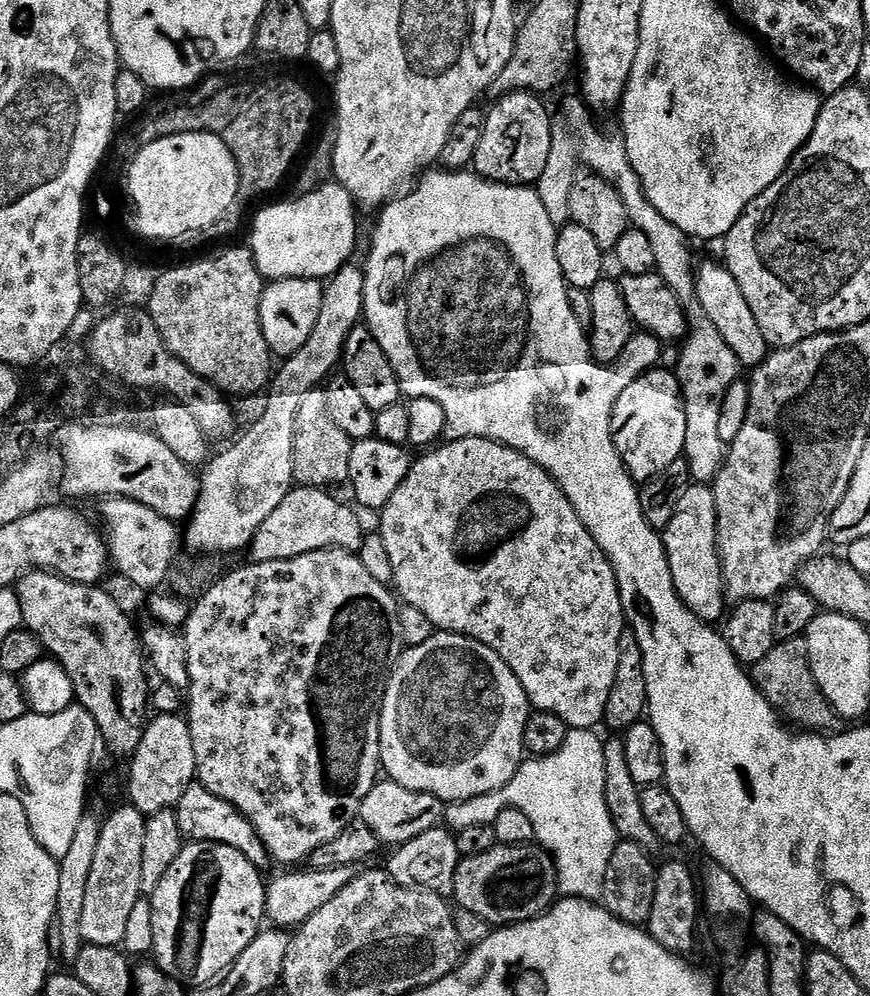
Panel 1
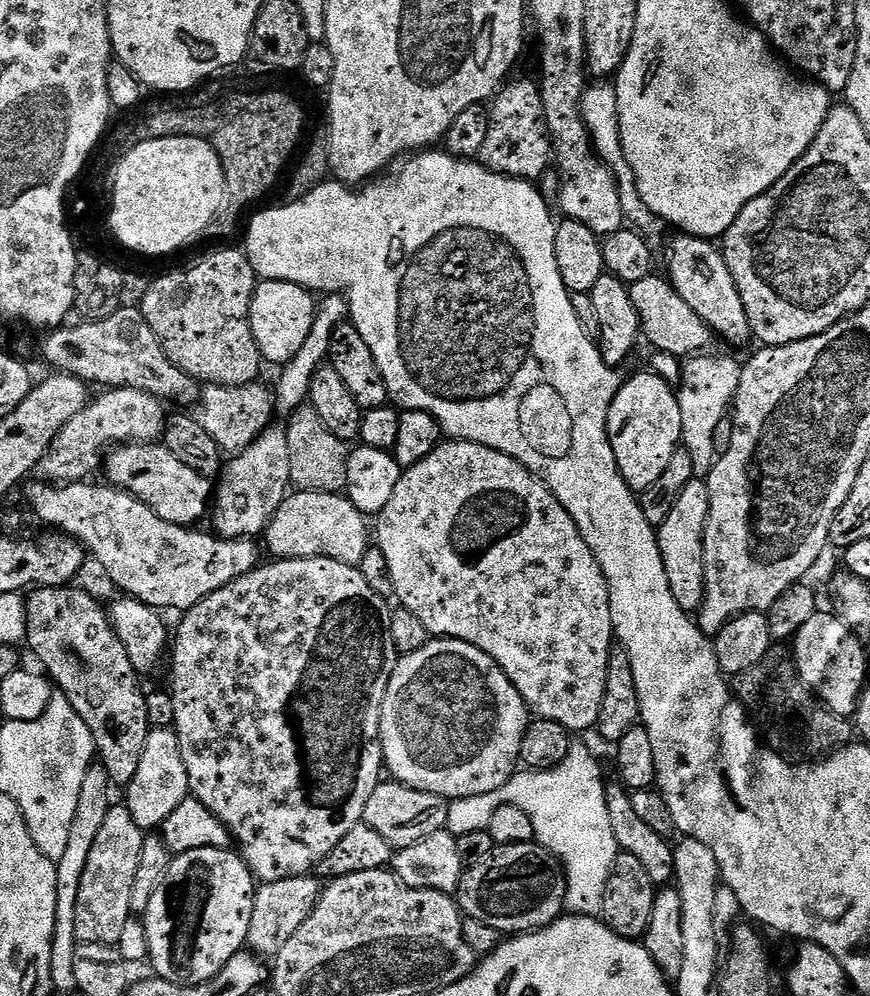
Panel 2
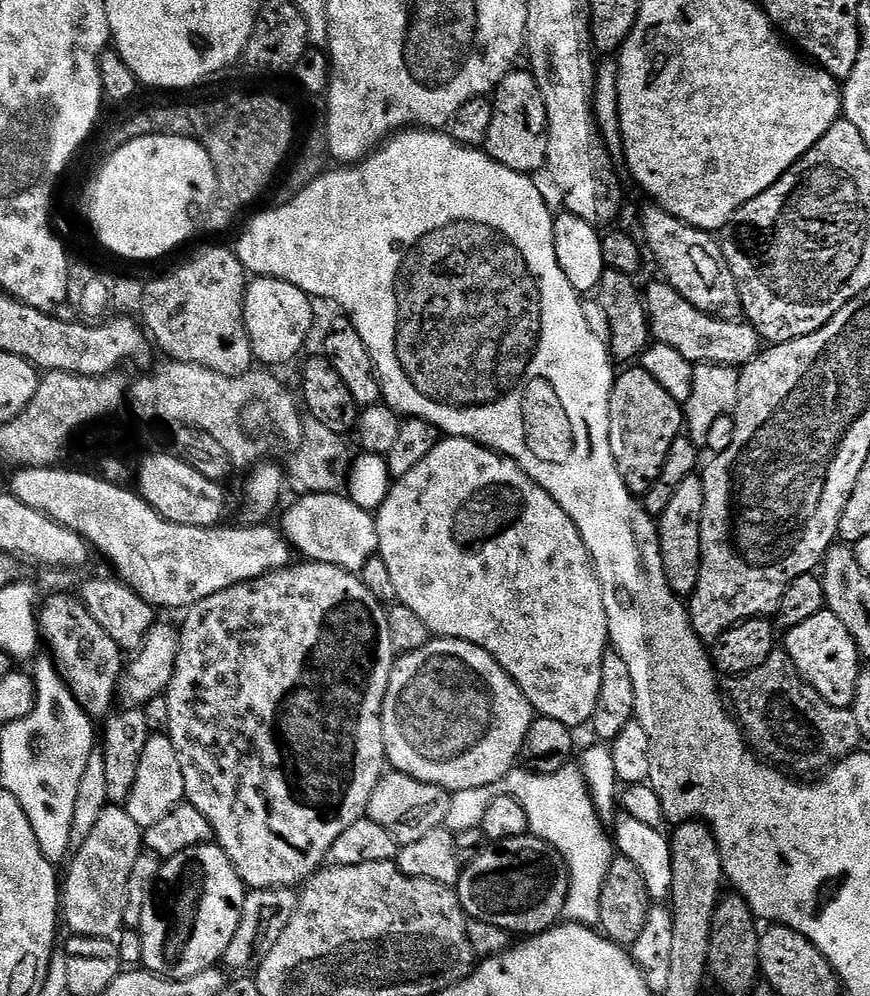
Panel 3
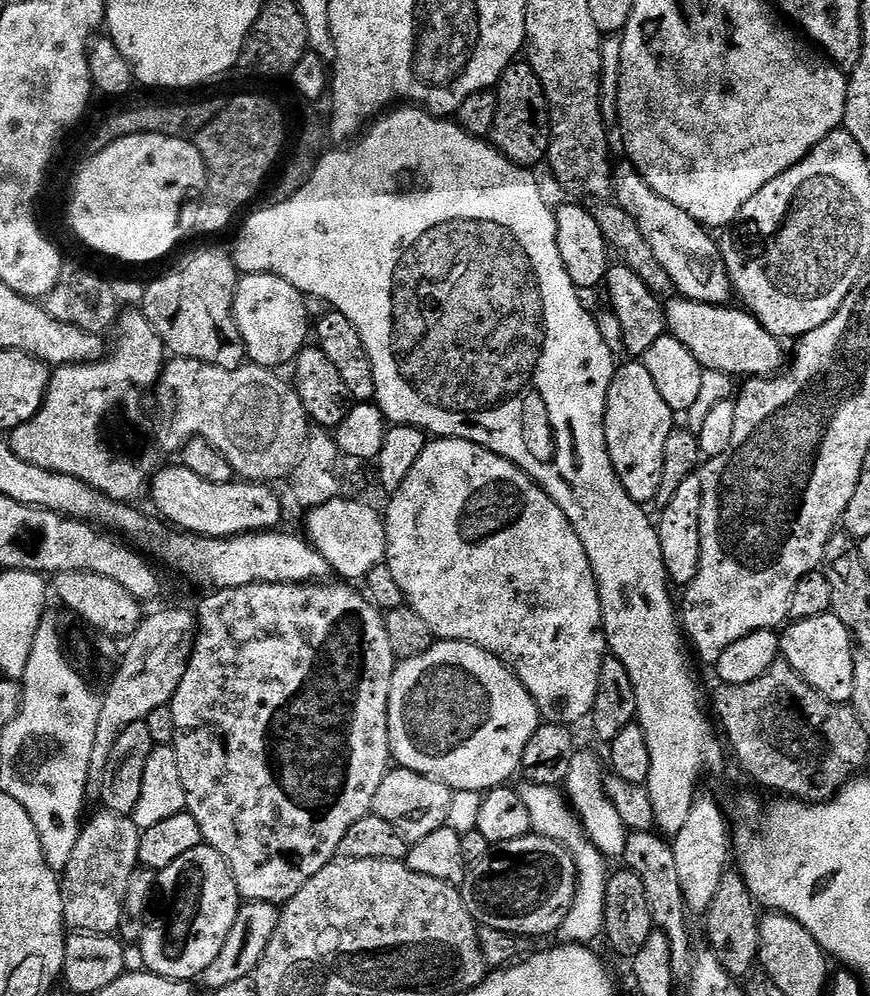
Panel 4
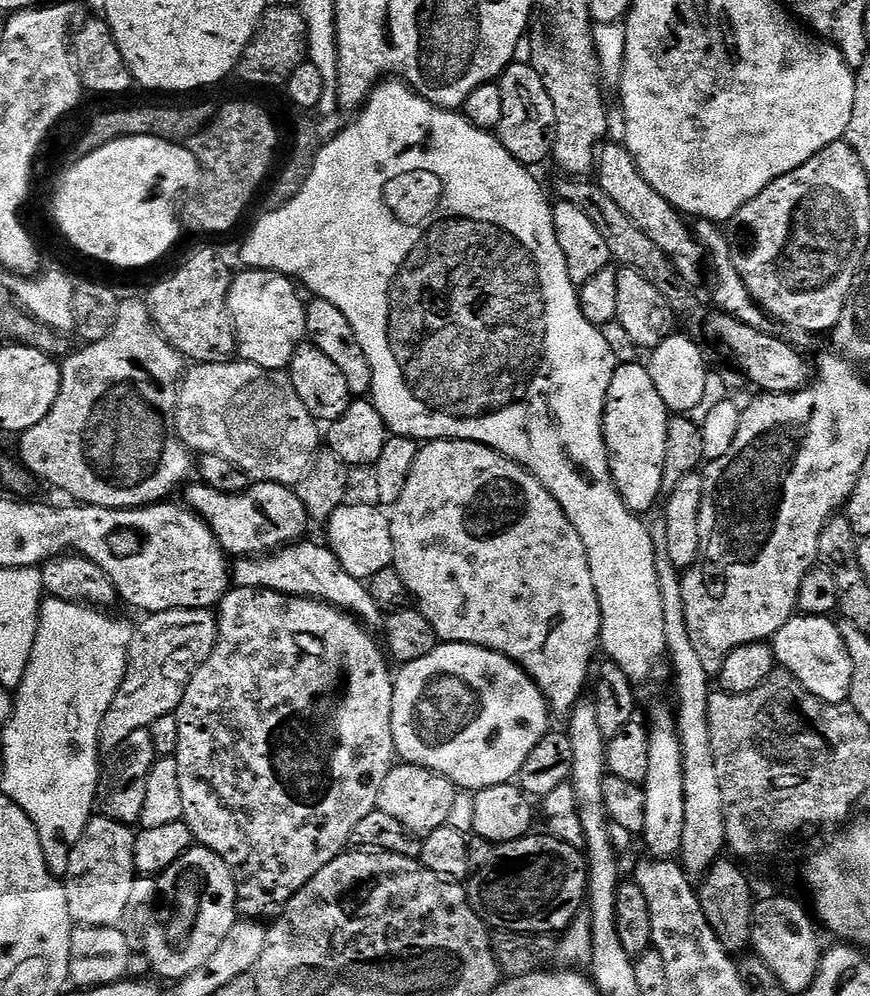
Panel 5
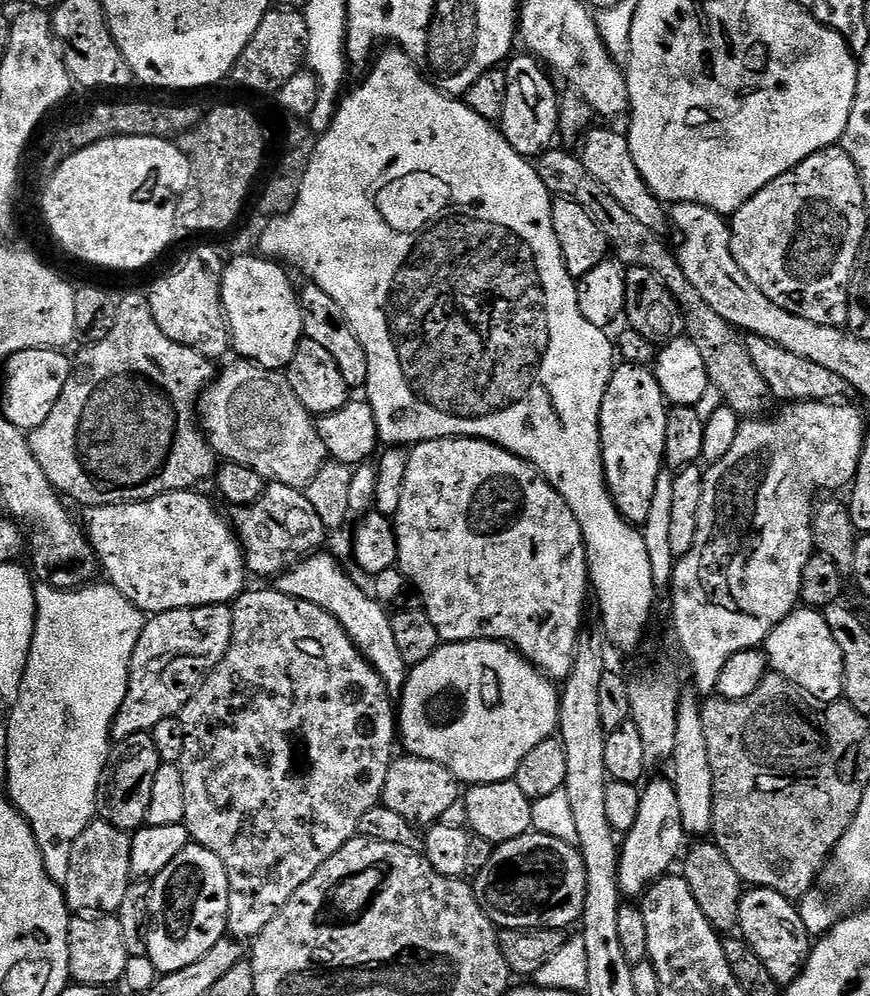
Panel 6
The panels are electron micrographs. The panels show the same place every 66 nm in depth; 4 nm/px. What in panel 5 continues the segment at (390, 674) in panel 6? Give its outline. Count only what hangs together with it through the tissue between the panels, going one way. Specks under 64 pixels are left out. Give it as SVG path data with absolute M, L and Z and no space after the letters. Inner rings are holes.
M297 542L262 556L237 559L230 568L231 583L238 588L265 588L268 592L280 592L284 596L305 596L307 600L321 600L351 612L369 629L379 629L384 623L385 613L381 612L378 602L370 598L367 583L354 578L354 574L346 574L346 566L338 562L327 543L308 543Z

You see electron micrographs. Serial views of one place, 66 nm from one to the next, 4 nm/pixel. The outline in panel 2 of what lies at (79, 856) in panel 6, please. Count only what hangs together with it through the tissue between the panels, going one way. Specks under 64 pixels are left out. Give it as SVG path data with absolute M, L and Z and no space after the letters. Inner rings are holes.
M113 806L106 814L106 822L98 833L90 858L86 861L86 874L82 874L82 890L78 890L78 918L76 939L81 944L119 945L128 919L134 916L130 894L134 894L134 874L138 874L138 858L146 832L134 822L127 806Z

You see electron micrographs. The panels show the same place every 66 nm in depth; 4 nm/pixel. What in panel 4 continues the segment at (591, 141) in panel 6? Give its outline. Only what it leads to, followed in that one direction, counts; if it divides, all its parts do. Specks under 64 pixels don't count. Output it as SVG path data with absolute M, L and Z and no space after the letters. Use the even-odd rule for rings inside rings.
M617 163L614 168L614 203L626 210L630 218L634 218L638 230L642 230L642 238L646 238L650 250L654 250L654 258L658 258L662 270L670 274L670 282L674 282L676 292L686 300L727 305L734 293L720 253L720 245L713 233L694 218L690 218L686 210L678 210L674 202L666 202L662 194L654 194L654 190L650 190L650 186L631 163L623 163Z

